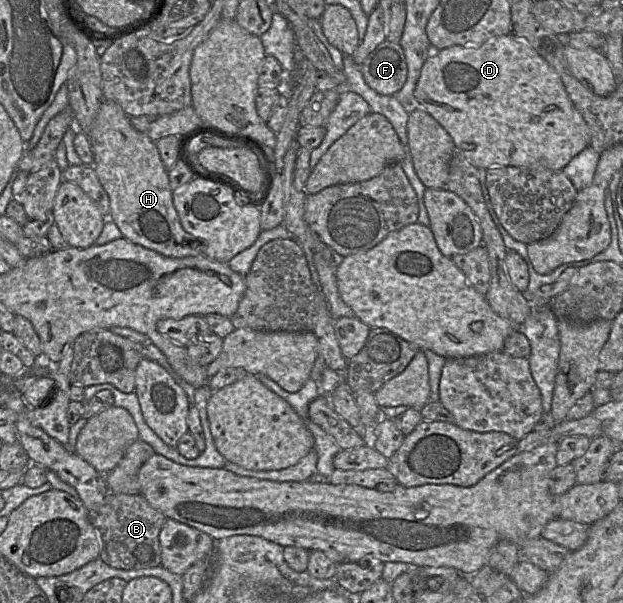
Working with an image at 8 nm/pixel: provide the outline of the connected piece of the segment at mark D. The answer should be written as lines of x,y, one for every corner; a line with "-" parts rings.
513,34
492,37
477,45
450,46
441,50
434,50
422,67
414,90
414,106
420,107
430,114
450,135
456,151
461,153
477,169
487,170
495,166
526,167
539,165
551,170
562,170
574,156
589,147
590,144
587,124
570,100
560,76
535,49

